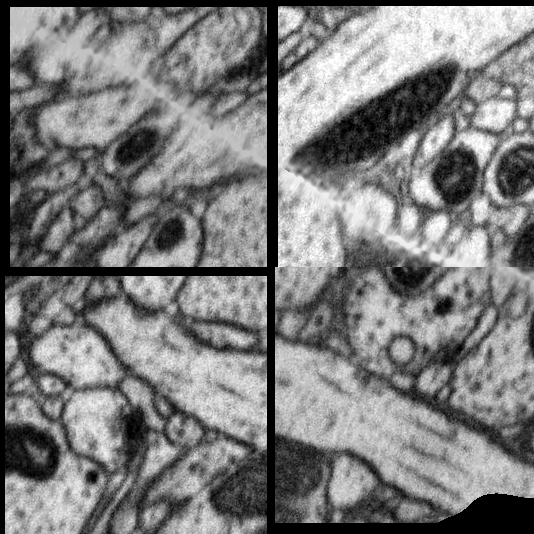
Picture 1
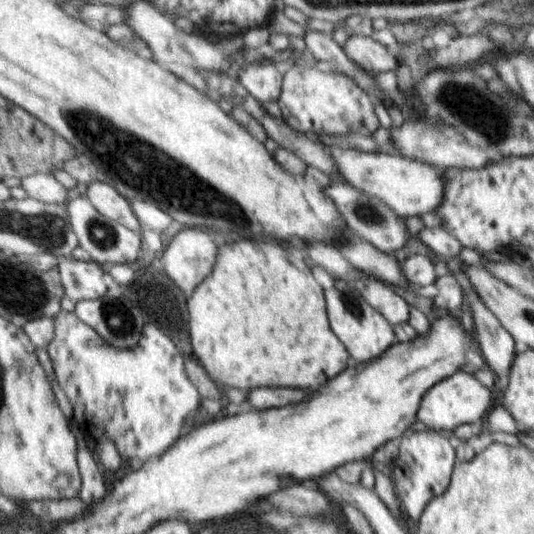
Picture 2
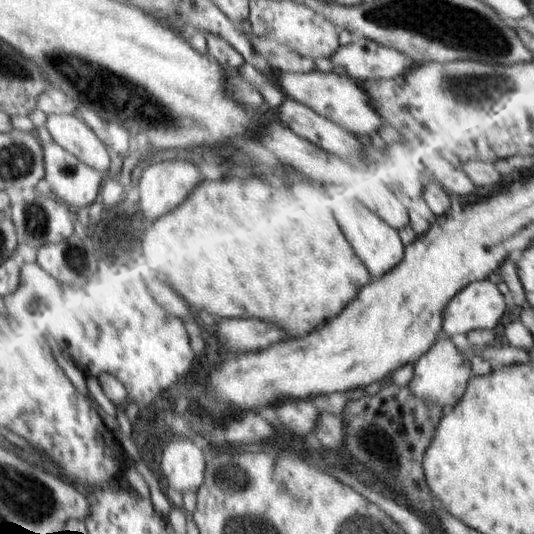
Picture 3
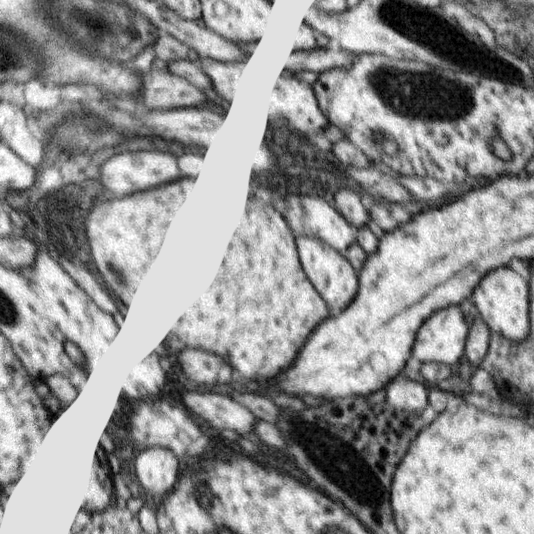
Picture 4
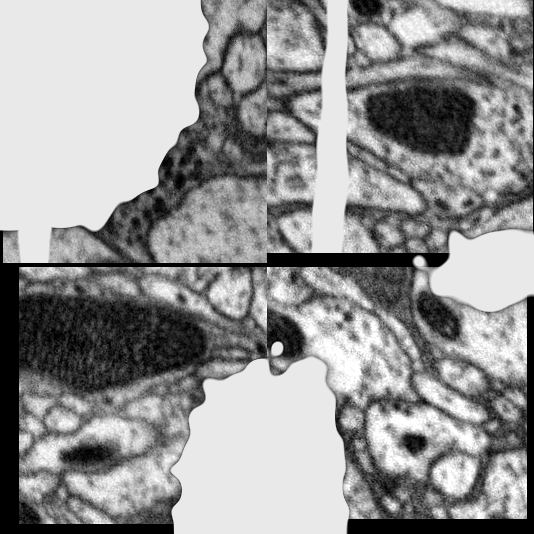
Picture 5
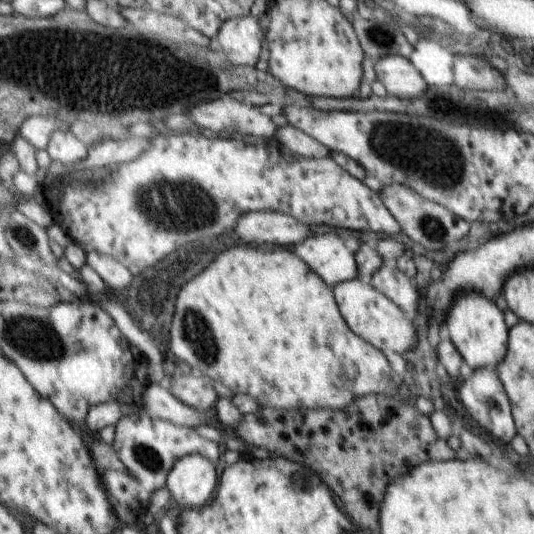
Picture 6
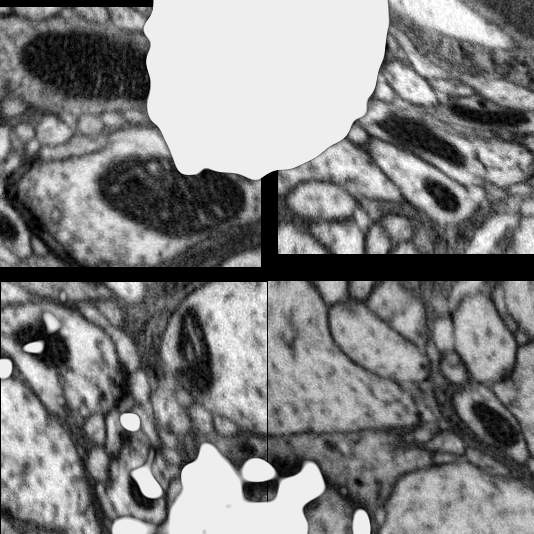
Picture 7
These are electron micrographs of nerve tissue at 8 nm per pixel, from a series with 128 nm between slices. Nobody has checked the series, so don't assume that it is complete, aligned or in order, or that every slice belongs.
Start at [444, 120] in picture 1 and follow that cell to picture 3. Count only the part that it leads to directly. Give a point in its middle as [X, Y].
[70, 131]

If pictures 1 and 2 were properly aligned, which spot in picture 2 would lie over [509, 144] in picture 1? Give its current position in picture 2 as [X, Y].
[45, 209]

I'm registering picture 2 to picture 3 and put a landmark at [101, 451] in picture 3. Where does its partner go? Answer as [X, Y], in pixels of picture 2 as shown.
[94, 514]

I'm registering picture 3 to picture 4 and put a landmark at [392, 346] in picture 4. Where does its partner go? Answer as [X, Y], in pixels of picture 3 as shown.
[438, 312]

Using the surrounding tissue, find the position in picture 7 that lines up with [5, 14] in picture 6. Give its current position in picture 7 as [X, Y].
[17, 15]

